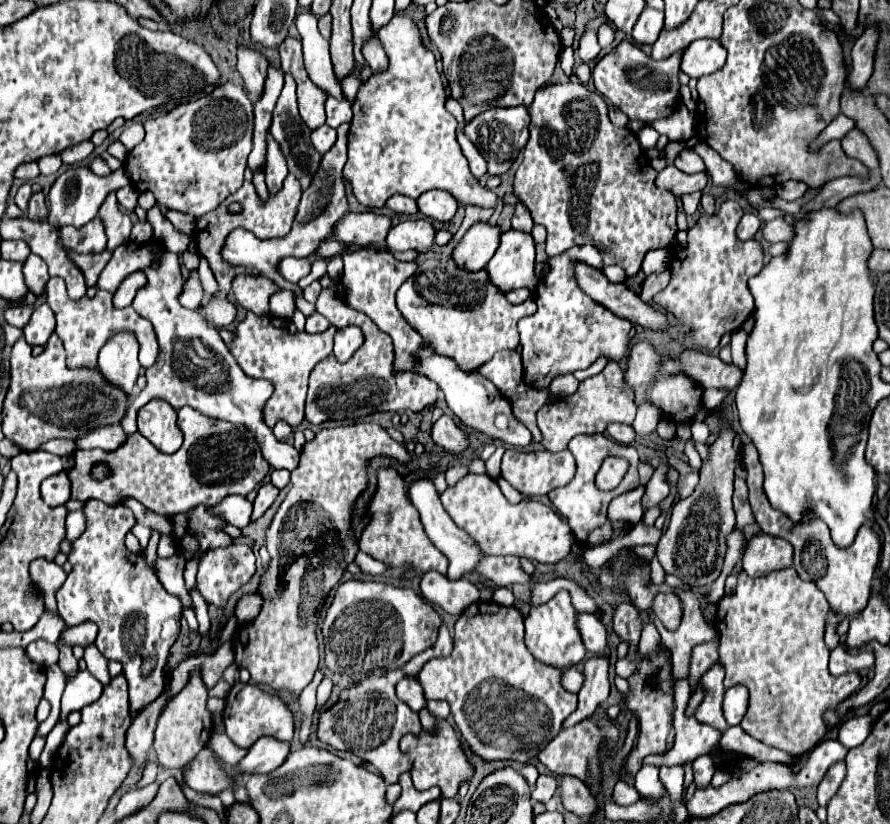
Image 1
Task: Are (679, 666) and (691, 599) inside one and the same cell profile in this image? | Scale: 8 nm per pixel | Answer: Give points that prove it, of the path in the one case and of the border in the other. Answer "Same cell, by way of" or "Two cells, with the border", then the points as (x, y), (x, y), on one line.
Same cell, by way of (680, 650)

